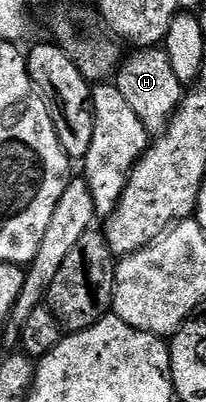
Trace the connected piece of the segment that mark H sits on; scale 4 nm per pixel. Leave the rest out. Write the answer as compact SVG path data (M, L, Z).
M160 47L133 50L133 55L123 60L120 70L114 76L114 85L122 97L126 97L130 109L138 121L148 130L149 136L156 137L167 131L168 123L180 108L180 100L186 94L185 84L178 81L170 66L170 57Z

